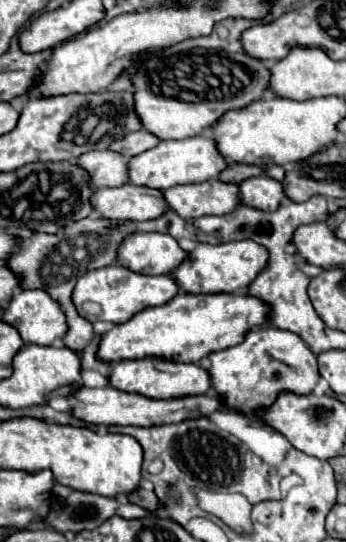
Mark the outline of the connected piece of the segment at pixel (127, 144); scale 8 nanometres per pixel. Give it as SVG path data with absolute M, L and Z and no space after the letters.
M139 130L139 132L129 132L125 138L117 140L111 144L111 150L123 154L123 156L135 156L141 154L143 150L151 150L151 146L157 146L161 140L155 138L155 134L147 132L147 130Z

